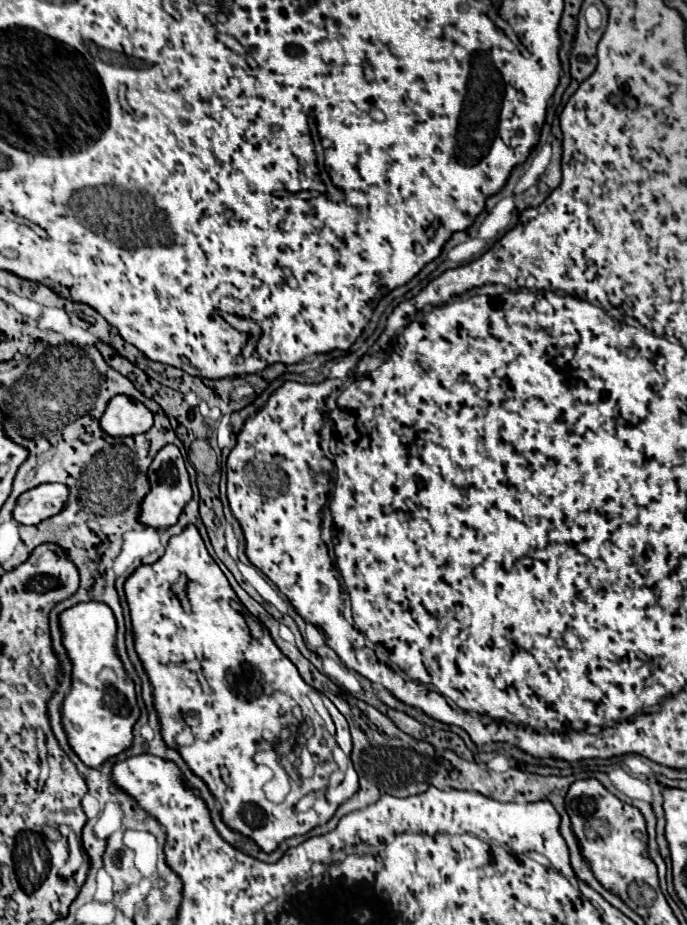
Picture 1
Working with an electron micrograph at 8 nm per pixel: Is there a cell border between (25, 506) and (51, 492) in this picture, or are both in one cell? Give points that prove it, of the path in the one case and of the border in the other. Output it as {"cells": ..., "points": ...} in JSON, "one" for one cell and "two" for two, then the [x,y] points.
{"cells":"one","points":[[38,501]]}

